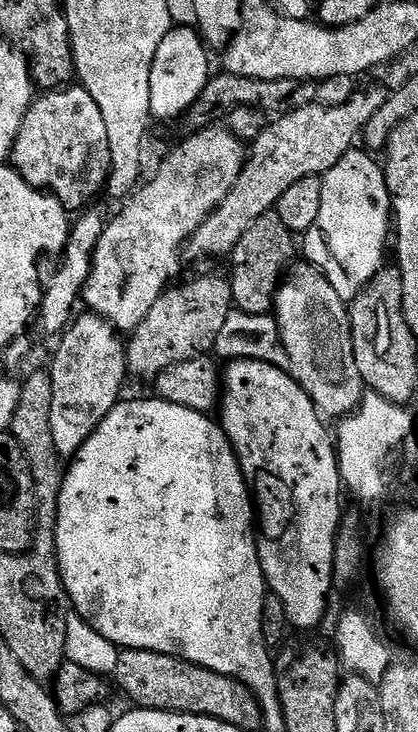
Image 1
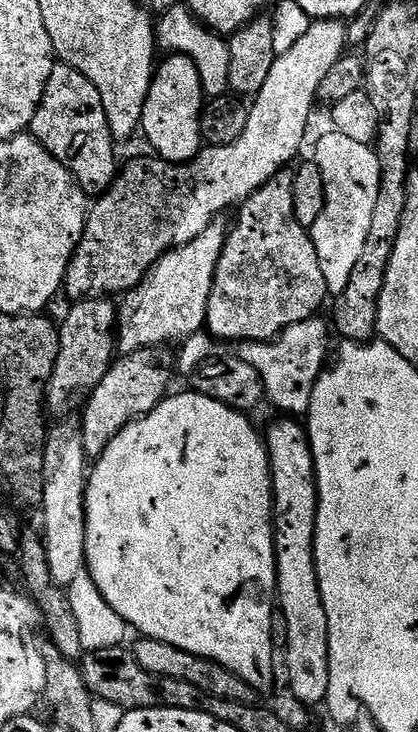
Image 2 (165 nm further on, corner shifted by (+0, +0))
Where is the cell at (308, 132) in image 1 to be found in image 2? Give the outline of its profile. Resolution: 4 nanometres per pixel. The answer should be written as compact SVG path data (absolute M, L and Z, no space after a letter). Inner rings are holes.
M223 219L215 220L202 230L202 234L198 234L198 238L165 252L137 288L123 293L114 333L116 347L121 353L172 346L168 344L176 346L205 327L218 258L230 231L229 225L224 223Z

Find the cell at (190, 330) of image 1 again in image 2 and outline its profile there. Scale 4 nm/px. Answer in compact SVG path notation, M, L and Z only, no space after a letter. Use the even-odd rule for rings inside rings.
M143 348L113 359L110 370L102 382L93 388L87 397L84 417L79 417L78 427L82 434L82 446L90 458L104 453L106 446L130 422L141 420L150 410L154 410L169 395L174 377L174 356L164 348Z

